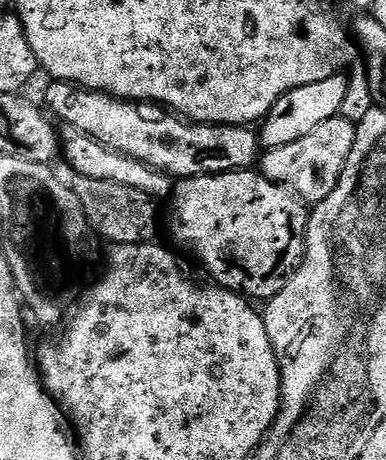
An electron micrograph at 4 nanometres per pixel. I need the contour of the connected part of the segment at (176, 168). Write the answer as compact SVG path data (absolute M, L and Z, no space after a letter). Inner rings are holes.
M47 82L46 103L49 114L59 124L88 133L110 151L132 157L149 167L178 179L193 175L223 175L225 171L245 171L260 159L257 130L231 123L195 123L171 113L157 103L117 99L104 91L90 91L76 83Z

